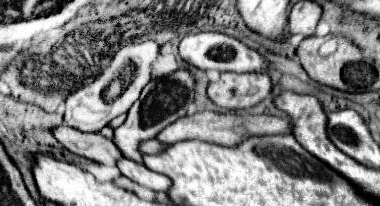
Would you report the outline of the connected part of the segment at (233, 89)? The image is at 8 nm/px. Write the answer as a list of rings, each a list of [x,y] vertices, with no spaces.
[[[221,72],[221,78],[209,84],[207,94],[223,110],[245,110],[261,102],[271,90],[273,82],[265,74]]]

